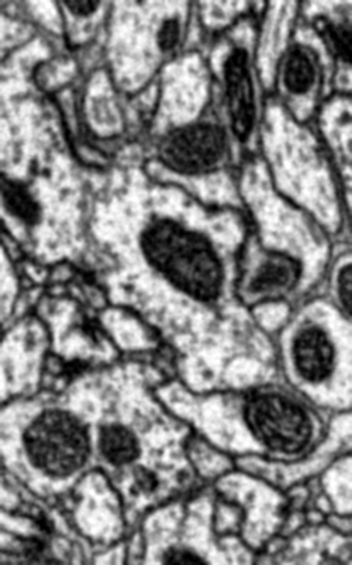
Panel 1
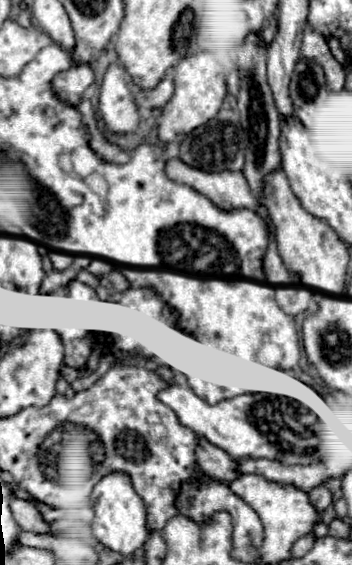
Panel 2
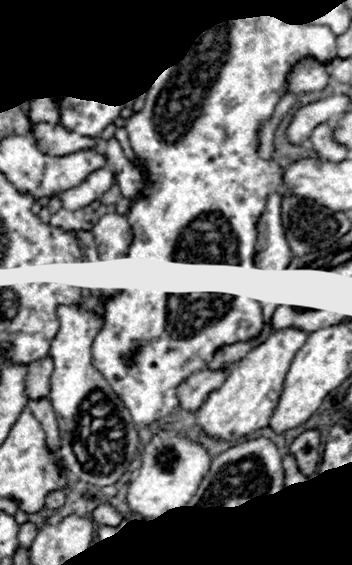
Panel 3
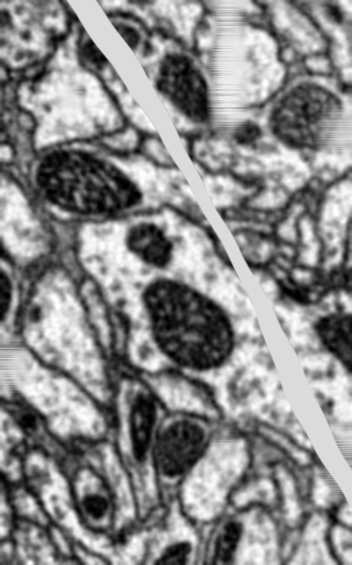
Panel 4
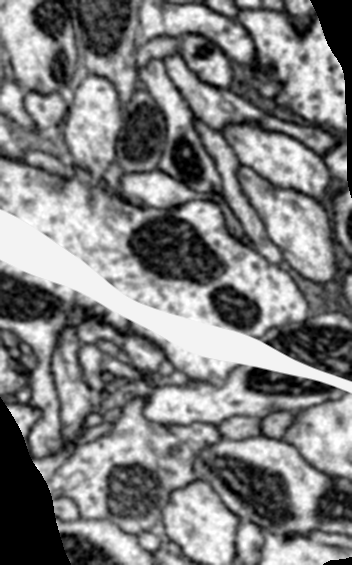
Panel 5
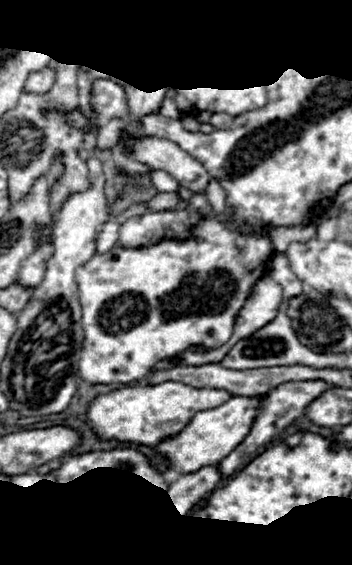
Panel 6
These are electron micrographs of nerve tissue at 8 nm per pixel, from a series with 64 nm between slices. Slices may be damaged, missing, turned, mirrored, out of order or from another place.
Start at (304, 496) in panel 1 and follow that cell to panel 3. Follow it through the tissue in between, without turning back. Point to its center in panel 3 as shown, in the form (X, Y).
(55, 500)

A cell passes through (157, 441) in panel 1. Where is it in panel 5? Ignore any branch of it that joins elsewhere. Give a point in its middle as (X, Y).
(141, 451)

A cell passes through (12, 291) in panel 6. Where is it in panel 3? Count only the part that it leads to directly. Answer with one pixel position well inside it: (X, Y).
(41, 409)

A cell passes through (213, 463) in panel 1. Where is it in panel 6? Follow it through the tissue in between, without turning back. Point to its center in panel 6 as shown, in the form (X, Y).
(31, 271)

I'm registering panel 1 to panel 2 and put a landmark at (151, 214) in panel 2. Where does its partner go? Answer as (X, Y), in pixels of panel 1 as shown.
(134, 208)

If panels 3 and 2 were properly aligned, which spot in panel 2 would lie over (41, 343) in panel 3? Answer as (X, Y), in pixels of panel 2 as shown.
(176, 433)

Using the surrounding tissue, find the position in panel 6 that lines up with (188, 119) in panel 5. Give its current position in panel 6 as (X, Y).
(306, 368)

